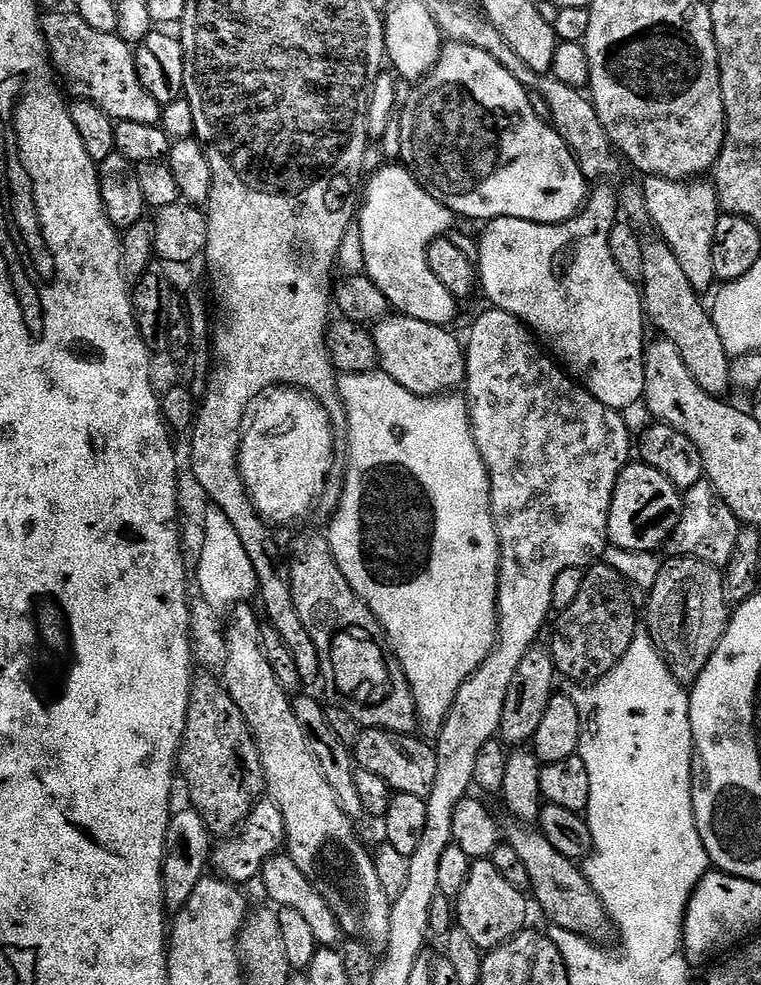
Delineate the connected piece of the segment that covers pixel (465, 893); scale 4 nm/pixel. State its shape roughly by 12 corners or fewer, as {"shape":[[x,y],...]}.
{"shape":[[473,860],[455,923],[479,949],[525,931],[528,900]]}

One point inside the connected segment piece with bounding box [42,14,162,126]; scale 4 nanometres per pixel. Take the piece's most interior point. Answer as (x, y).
(95, 65)

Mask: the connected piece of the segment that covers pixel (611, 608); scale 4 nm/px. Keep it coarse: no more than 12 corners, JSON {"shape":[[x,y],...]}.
{"shape":[[611,563],[585,571],[555,617],[557,673],[595,685],[635,638],[633,589]]}

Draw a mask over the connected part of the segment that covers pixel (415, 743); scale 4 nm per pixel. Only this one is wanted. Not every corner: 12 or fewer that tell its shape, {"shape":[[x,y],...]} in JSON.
{"shape":[[361,731],[355,763],[393,793],[427,800],[438,778],[431,743]]}

